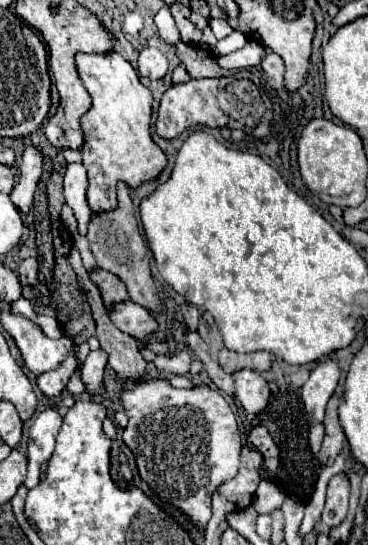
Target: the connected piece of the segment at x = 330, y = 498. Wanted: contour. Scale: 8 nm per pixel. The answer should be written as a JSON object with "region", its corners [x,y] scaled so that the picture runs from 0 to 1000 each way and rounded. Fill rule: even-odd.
{"region":[[[927,866],[894,881],[889,892],[889,921],[878,936],[878,958],[905,969],[932,958],[948,936],[948,877]]]}

